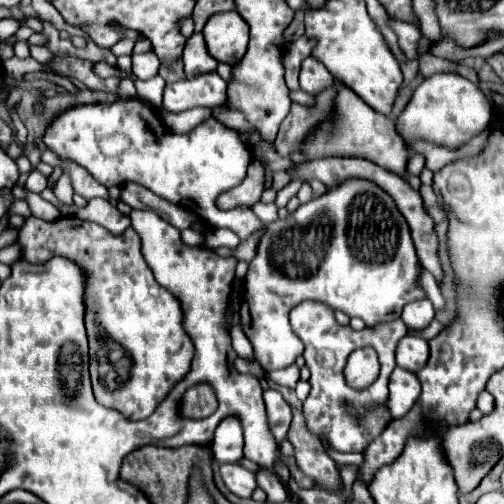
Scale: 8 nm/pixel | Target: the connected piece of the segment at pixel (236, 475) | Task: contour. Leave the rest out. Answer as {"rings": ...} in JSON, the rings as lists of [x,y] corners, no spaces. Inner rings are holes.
{"rings":[[[222,463],[220,475],[224,485],[238,497],[250,497],[256,489],[256,477],[252,471],[236,465],[236,463]]]}

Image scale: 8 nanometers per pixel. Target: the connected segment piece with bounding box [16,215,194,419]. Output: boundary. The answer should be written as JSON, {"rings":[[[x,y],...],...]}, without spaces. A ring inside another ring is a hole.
{"rings":[[[34,215],[18,229],[16,243],[22,249],[22,259],[28,263],[44,263],[56,255],[70,259],[84,273],[84,305],[86,305],[86,331],[90,341],[90,375],[94,395],[102,405],[114,407],[128,419],[146,419],[156,405],[166,397],[170,387],[180,381],[192,361],[194,345],[184,331],[184,311],[180,301],[154,279],[150,267],[140,253],[140,237],[128,227],[122,235],[112,235],[102,225],[78,217],[60,217],[52,223]]]}

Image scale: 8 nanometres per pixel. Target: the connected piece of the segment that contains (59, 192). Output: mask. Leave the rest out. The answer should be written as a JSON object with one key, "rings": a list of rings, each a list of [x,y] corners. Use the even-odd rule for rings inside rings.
{"rings":[[[62,175],[54,187],[54,195],[58,197],[60,203],[64,205],[72,205],[72,185],[70,185],[70,179],[66,175]]]}

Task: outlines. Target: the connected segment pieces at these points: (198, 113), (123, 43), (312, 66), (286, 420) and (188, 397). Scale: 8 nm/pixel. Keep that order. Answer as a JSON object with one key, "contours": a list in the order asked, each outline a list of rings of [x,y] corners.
{"contours":[[[[194,107],[182,113],[160,113],[162,121],[174,131],[174,133],[188,133],[188,129],[194,129],[200,121],[212,117],[210,107]]],[[[120,39],[120,41],[112,47],[112,53],[114,53],[116,57],[120,57],[120,55],[132,55],[134,43],[136,43],[136,41],[132,41],[132,39]]],[[[308,57],[302,63],[302,71],[300,71],[300,89],[308,91],[308,93],[316,93],[324,87],[332,87],[332,73],[324,67],[322,61],[318,61],[316,57]]],[[[268,389],[264,391],[264,403],[266,403],[266,413],[268,413],[268,425],[270,431],[280,447],[280,443],[286,439],[288,429],[290,429],[290,421],[292,421],[292,409],[286,403],[286,399],[282,397],[282,393],[278,393],[276,389]]],[[[208,383],[192,385],[180,399],[180,417],[182,419],[206,419],[218,409],[216,391]]]]}

